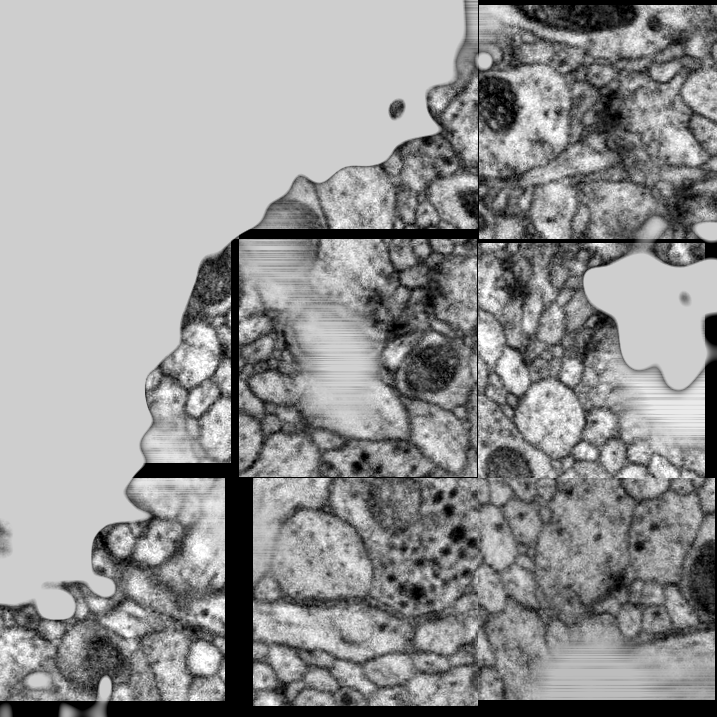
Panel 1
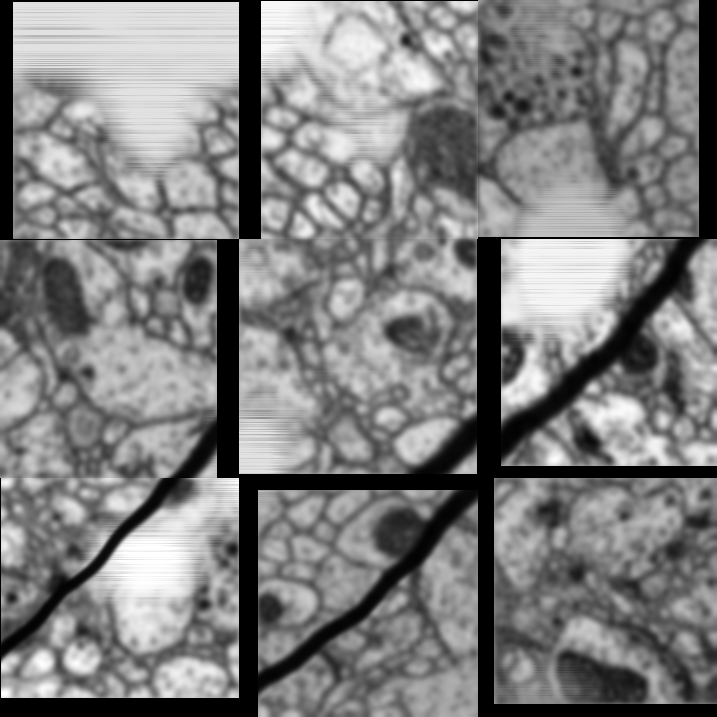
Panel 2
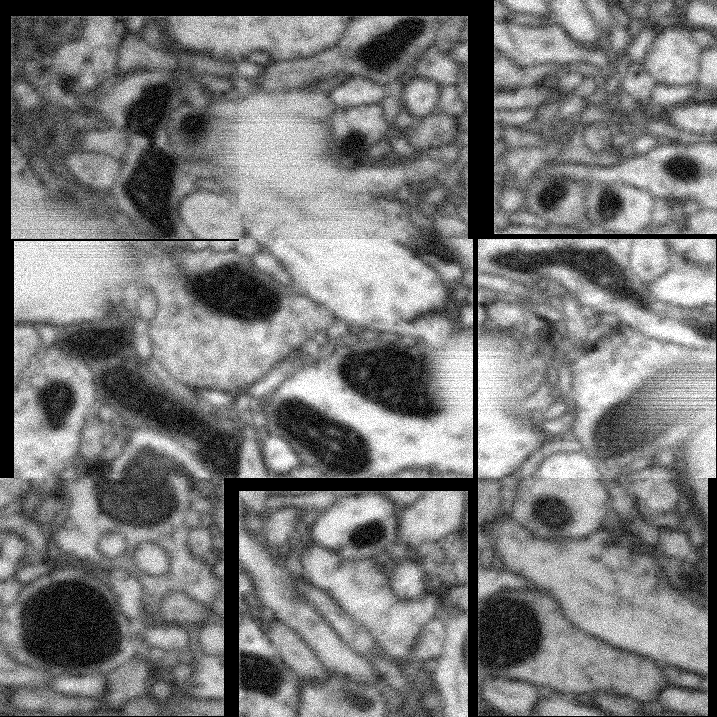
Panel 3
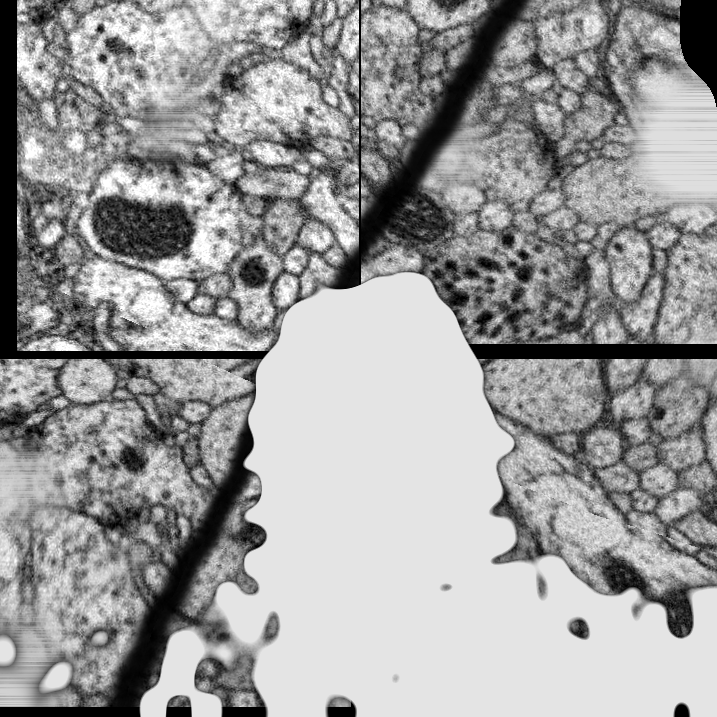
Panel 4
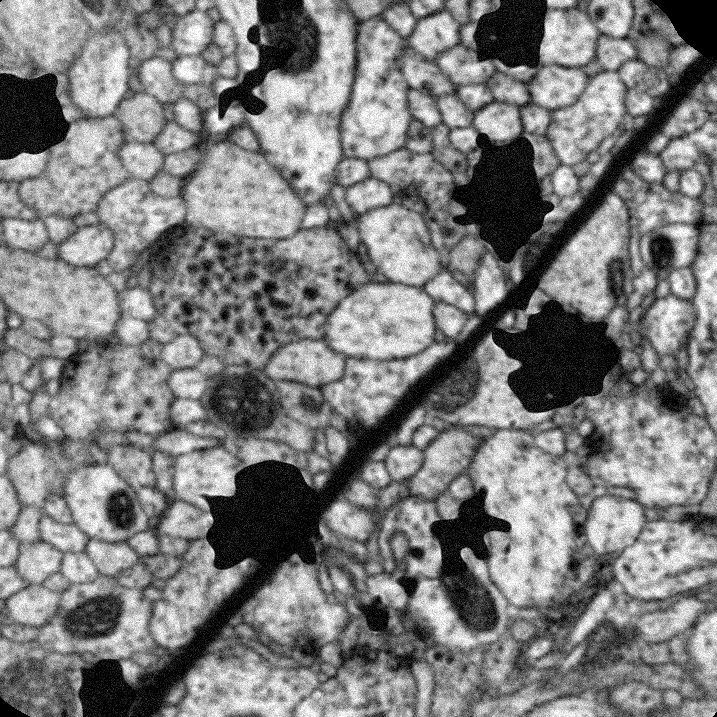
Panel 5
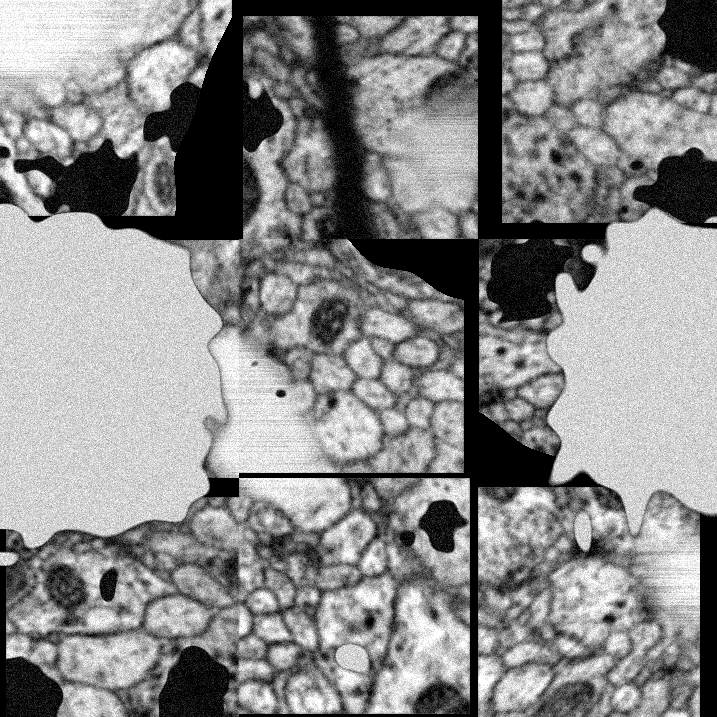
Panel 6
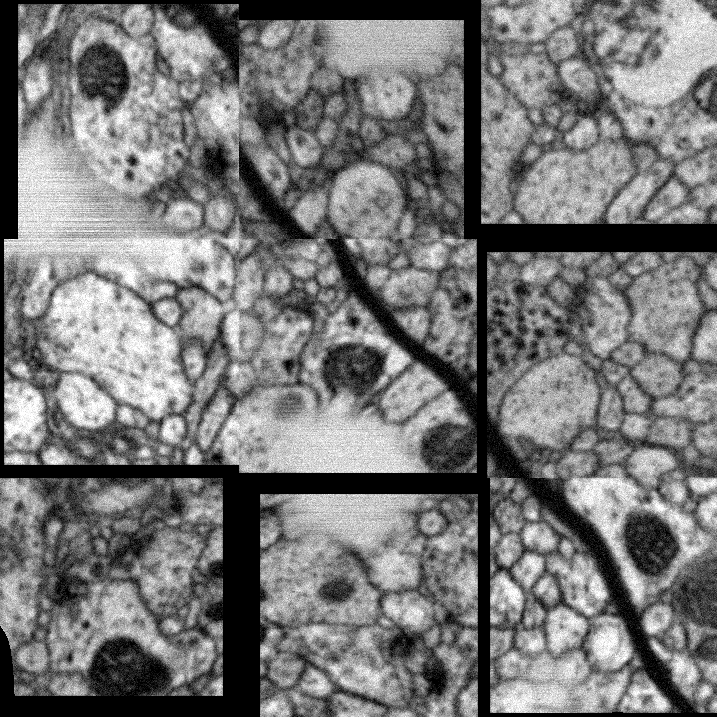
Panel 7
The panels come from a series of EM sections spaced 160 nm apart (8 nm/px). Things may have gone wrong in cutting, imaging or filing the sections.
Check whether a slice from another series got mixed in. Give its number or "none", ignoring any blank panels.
3

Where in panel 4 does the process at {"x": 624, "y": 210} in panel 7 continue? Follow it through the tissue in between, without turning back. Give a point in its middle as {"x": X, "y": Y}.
{"x": 630, "y": 254}

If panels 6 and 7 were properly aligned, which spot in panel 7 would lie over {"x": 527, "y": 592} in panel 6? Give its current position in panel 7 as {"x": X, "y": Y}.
{"x": 197, "y": 147}

